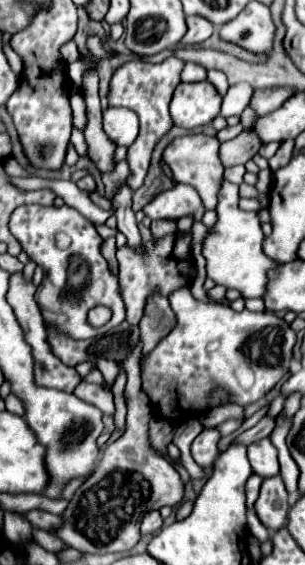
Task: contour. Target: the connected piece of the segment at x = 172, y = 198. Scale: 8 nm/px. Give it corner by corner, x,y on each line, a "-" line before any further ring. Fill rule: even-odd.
175,184
169,190
159,192
145,208
143,212
151,220
159,218
181,218
185,214
195,214
195,220
201,220
205,208
201,204
201,198
197,190
189,184

